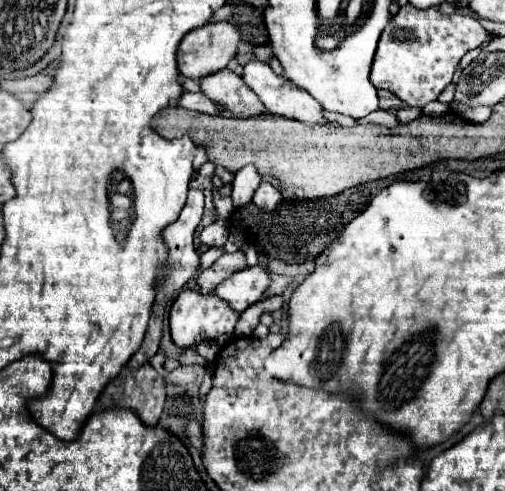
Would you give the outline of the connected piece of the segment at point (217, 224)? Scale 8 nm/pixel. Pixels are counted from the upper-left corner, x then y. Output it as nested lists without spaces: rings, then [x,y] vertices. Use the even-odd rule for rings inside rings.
[[[214,221],[200,233],[200,243],[208,247],[222,247],[228,239],[228,223],[226,221]]]

